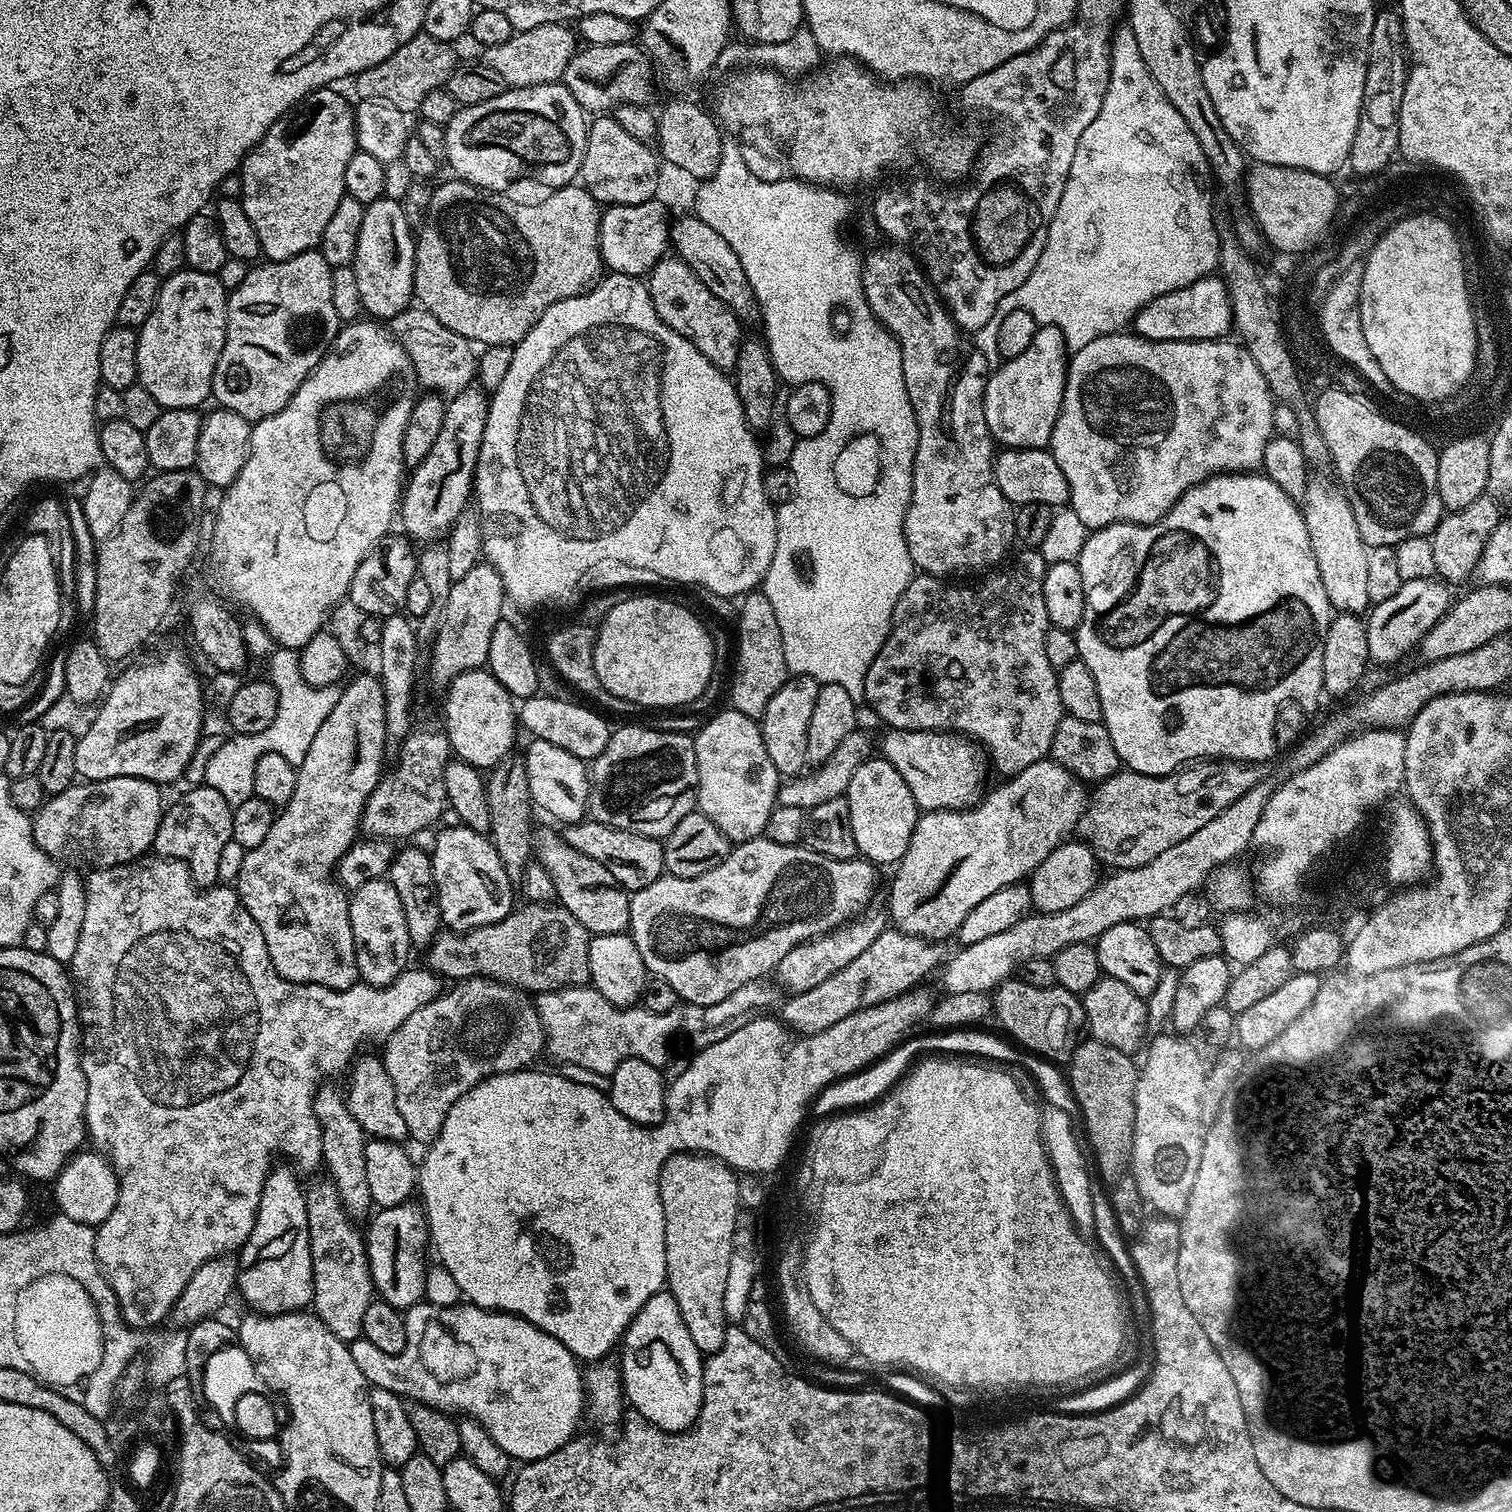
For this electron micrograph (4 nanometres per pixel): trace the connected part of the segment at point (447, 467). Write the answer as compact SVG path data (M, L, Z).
M473 386L462 390L457 396L451 397L444 405L444 417L442 418L442 430L434 446L430 446L430 454L422 458L417 468L411 469L406 483L402 489L402 499L398 509L399 523L404 523L403 531L413 541L436 542L441 539L451 528L452 523L462 514L462 510L469 507L470 497L474 492L474 477L476 463L478 462L478 450L482 446L482 434L486 430L486 418L488 417L488 402L490 396L483 388Z

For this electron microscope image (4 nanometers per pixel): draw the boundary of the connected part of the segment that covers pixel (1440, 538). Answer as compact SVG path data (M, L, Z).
M1487 494L1470 502L1470 506L1462 510L1448 512L1441 516L1438 526L1430 537L1434 546L1436 576L1452 586L1462 583L1463 580L1470 578L1472 580L1479 566L1479 560L1482 558L1483 548L1501 519L1501 505Z

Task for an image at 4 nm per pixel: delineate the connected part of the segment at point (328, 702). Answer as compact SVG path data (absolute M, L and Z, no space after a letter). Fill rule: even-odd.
M293 648L275 649L267 664L268 679L275 686L279 698L278 714L266 733L267 747L272 750L284 750L287 749L287 744L299 744L299 749L309 749L318 727L322 726L327 715L334 710L335 697L329 687L316 688L307 683L301 674L300 654Z

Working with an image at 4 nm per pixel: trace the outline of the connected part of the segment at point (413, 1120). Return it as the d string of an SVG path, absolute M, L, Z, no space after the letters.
M473 976L467 980L461 980L455 986L449 987L449 990L441 991L438 998L434 998L434 1002L430 1002L426 1006L422 1006L422 1010L414 1010L414 1014L410 1014L410 1018L406 1018L406 1022L402 1022L402 1026L398 1026L398 1030L394 1030L394 1034L388 1037L383 1045L382 1059L386 1070L390 1074L390 1078L396 1087L396 1101L398 1102L398 1110L402 1114L402 1118L406 1118L406 1126L408 1127L409 1137L414 1141L424 1140L423 1142L431 1142L437 1134L442 1130L442 1122L446 1118L446 1114L450 1110L450 1106L454 1106L454 1102L458 1102L458 1098L462 1098L471 1090L475 1084L479 1084L481 1080L497 1076L503 1072L522 1072L533 1067L532 1064L539 1058L540 1052L545 1051L546 1041L544 1039L544 1028L540 1024L540 1019L536 1013L535 1007L528 1006L524 1012L524 1020L515 1020L512 1017L512 995L513 989L507 984L501 984L498 980L485 978L482 976Z

